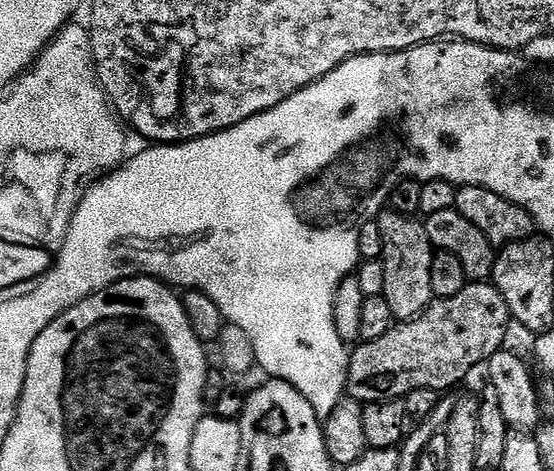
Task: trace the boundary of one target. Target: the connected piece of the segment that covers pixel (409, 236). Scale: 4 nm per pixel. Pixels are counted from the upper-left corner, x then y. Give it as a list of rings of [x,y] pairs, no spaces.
[[[391,209],[379,214],[376,221],[382,237],[380,261],[384,272],[384,284],[381,297],[388,300],[388,308],[392,308],[395,319],[412,319],[418,314],[423,314],[435,297],[431,270],[436,251],[431,246],[426,235],[426,227],[421,221],[404,214],[397,214]]]

